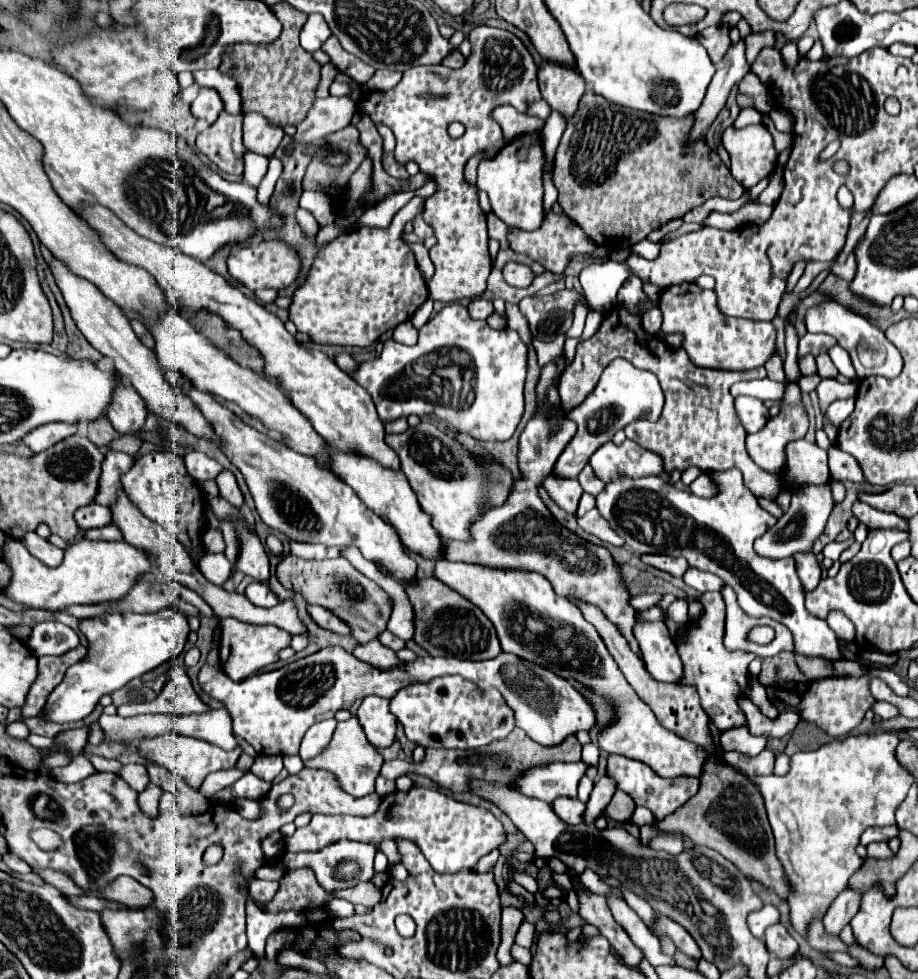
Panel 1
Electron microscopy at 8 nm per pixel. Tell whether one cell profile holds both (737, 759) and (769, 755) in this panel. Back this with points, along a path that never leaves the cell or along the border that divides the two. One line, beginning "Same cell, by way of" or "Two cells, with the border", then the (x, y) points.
Same cell, by way of (743, 763)

